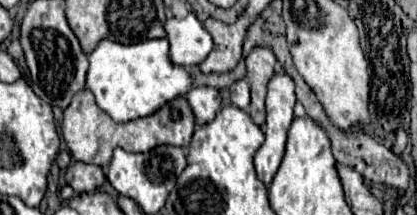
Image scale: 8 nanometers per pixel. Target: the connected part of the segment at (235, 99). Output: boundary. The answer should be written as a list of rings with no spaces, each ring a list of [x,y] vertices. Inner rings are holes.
[[[239,79],[235,81],[231,87],[229,87],[229,93],[231,93],[231,103],[239,109],[247,109],[249,105],[249,85],[245,79]]]

